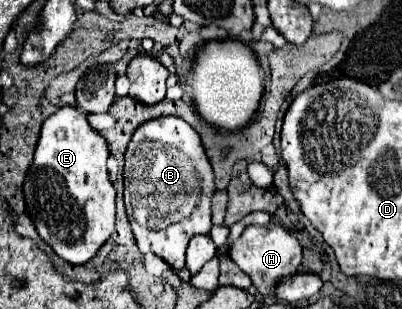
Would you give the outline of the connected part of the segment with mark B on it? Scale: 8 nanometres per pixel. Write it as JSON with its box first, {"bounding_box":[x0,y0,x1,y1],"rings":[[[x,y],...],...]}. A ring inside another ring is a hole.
{"bounding_box":[125,116,215,270],"rings":[[[165,116],[137,128],[125,152],[125,208],[143,254],[153,252],[173,270],[185,268],[185,250],[197,234],[211,232],[215,176],[199,134],[181,118]]]}

